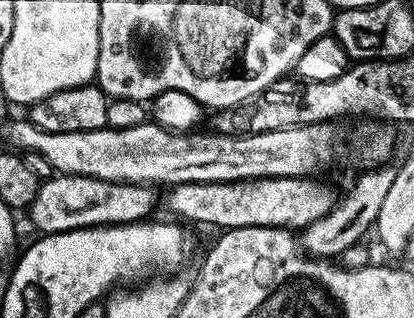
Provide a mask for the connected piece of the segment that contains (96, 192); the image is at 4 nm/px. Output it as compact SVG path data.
M61 173L40 180L29 216L40 234L64 233L74 229L92 229L98 225L132 225L134 221L150 218L157 209L157 193L149 185L113 183L93 179L89 175Z

